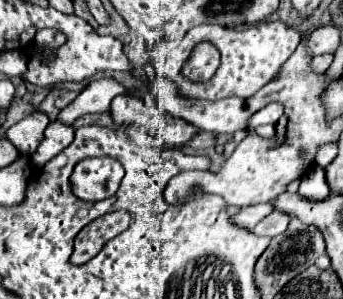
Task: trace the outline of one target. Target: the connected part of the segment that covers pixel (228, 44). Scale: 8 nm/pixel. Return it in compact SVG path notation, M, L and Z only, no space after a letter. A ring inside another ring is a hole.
M261 22L261 24L257 24L257 26L249 28L249 30L233 30L233 28L215 26L215 24L201 24L201 26L191 28L183 36L183 40L179 44L171 46L169 52L163 54L163 58L157 60L155 72L159 76L167 76L169 80L177 82L177 86L184 90L183 94L188 98L211 101L229 98L229 96L249 98L261 86L265 86L269 80L273 80L277 76L281 64L295 52L299 42L301 42L299 32L289 28L289 26L285 26L283 22ZM201 40L209 40L209 42L213 42L219 48L221 64L219 64L217 74L209 82L197 82L195 84L195 82L189 82L189 80L185 80L181 76L181 64L187 58L187 54L191 52L191 48L195 46L195 42L201 42Z

